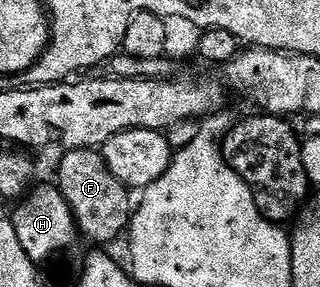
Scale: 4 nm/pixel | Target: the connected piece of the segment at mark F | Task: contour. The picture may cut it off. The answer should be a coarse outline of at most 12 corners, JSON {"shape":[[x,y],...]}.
{"shape":[[71,148],[56,185],[77,231],[106,246],[125,233],[131,189],[101,151]]}

